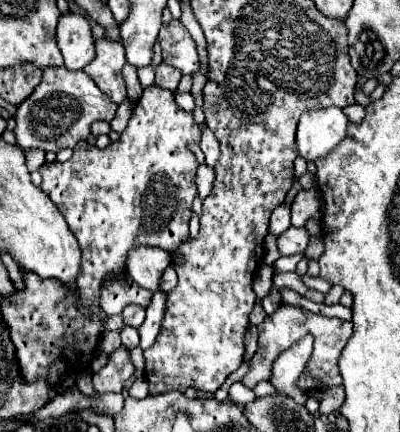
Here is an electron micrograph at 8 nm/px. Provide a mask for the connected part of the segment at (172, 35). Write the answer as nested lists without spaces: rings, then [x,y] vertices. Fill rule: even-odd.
[[[172,19],[170,23],[162,25],[158,41],[162,47],[164,63],[180,69],[184,75],[192,75],[194,71],[198,71],[196,43],[178,19]]]

